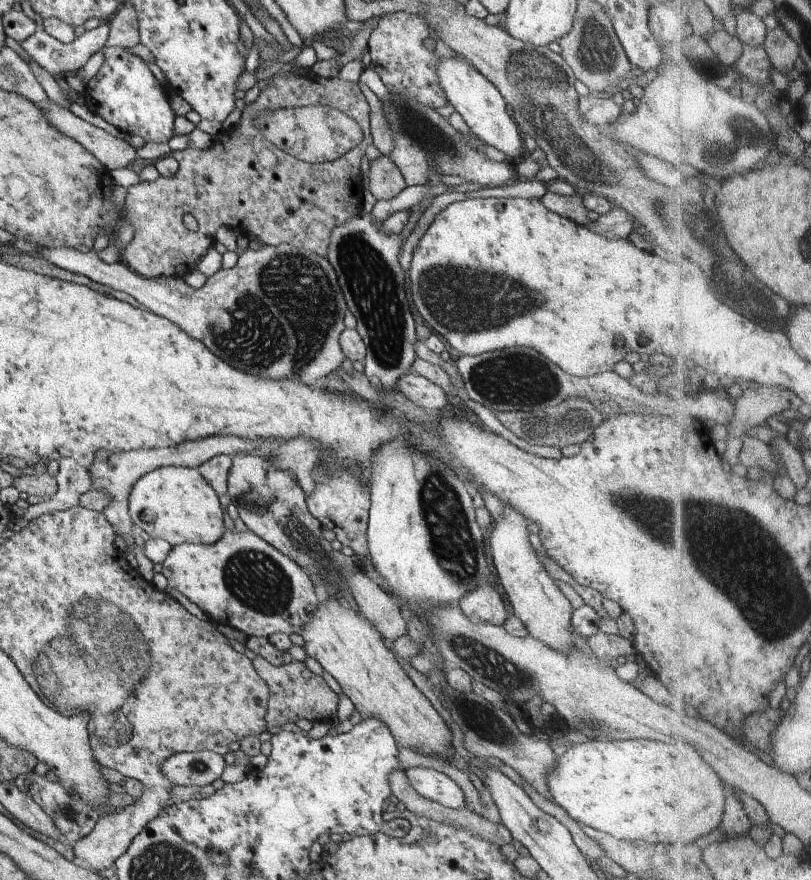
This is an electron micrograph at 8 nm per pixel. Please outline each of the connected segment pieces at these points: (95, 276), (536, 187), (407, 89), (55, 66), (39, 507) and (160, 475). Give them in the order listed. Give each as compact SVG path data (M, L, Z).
M281 243L264 245L260 250L247 249L229 270L220 270L208 276L200 289L183 282L183 278L166 276L145 278L133 272L129 266L102 262L95 251L79 252L70 246L52 246L39 252L52 265L63 270L86 276L93 282L111 287L132 296L140 305L157 316L176 324L184 334L202 342L222 362L244 373L256 374L258 378L291 380L301 385L314 387L330 372L337 371L346 360L339 344L340 334L345 330L344 317L347 310L344 295L340 291L338 278L327 258L300 246Z
M537 179L515 180L503 187L485 188L466 192L468 199L489 197L519 197L520 199L540 199L546 194L546 186Z
M399 11L380 17L368 42L366 62L390 91L404 92L420 104L439 110L449 103L440 86L436 64L445 58L460 58L461 55L442 42L424 16L426 14Z
M102 23L94 30L86 30L73 42L63 44L44 30L38 30L19 44L34 62L38 62L56 79L75 74L80 70L94 54L104 47L109 31L109 24Z
M62 458L58 461L60 469L55 478L56 494L40 504L28 505L22 518L14 517L12 522L9 522L8 530L20 533L32 520L44 514L56 514L80 506L80 496L93 488L90 472L74 458Z
M166 466L148 472L131 488L129 495L129 516L132 523L150 534L151 538L160 538L172 547L181 543L194 545L212 545L224 534L223 507L214 488L204 480L199 468Z

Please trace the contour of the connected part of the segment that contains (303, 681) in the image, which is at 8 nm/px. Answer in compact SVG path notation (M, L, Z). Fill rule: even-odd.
M260 656L252 662L254 670L270 690L265 717L269 727L282 728L286 724L295 724L298 720L310 720L312 723L320 720L329 722L332 714L337 713L339 696L322 676L310 672L303 662L292 661L290 664L283 663L274 667Z

